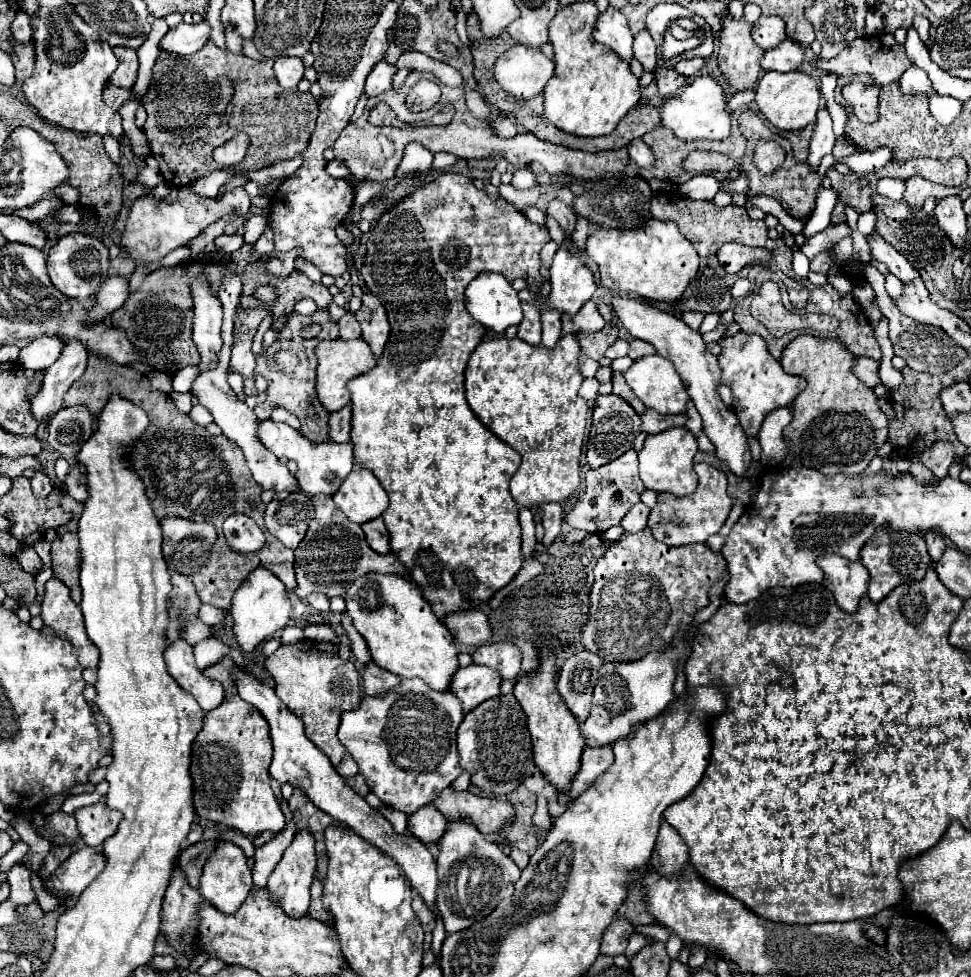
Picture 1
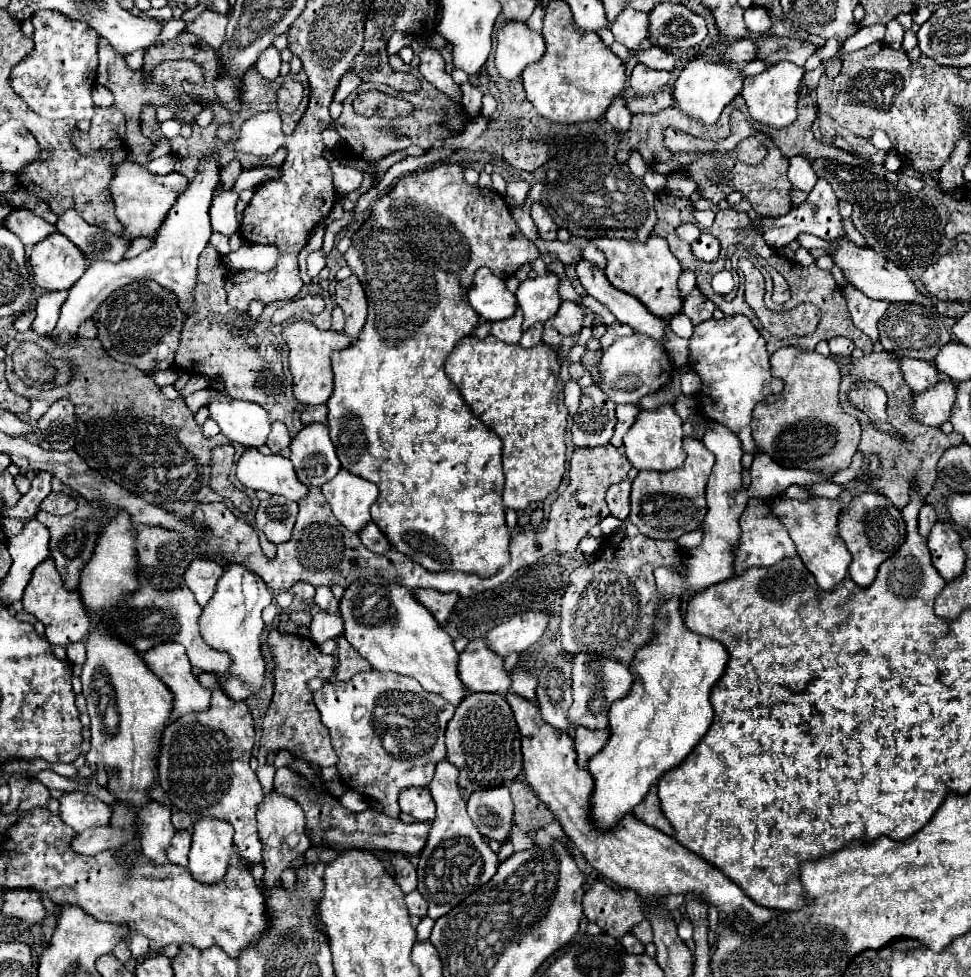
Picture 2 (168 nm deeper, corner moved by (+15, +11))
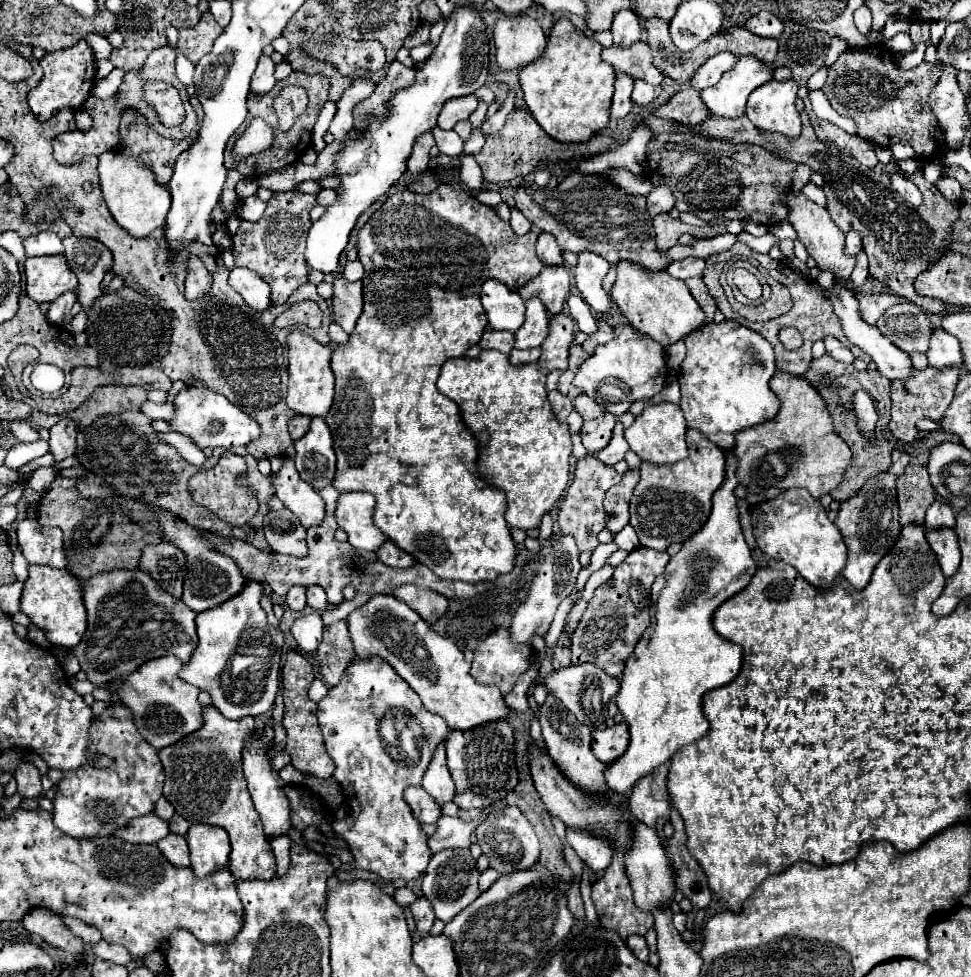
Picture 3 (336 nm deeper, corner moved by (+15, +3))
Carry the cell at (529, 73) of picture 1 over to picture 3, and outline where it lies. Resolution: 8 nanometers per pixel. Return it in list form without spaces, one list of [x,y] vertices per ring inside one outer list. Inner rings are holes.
[[[528,15],[500,17],[494,25],[496,61],[500,71],[518,71],[538,61],[546,51],[546,35],[538,21]]]

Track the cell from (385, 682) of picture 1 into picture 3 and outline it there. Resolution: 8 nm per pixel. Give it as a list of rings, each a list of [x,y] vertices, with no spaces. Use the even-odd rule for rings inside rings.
[[[346,621],[332,623],[328,629],[324,629],[324,637],[322,637],[322,643],[318,645],[314,659],[320,663],[322,679],[330,687],[338,685],[340,679],[344,677],[346,669],[350,667],[352,659],[356,657],[352,651],[354,649],[352,649],[352,641],[348,637]]]

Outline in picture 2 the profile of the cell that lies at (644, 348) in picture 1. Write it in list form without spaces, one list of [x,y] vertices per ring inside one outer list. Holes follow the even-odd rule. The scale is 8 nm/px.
[[[614,321],[612,325],[606,327],[606,333],[602,335],[600,345],[602,345],[602,349],[608,349],[608,347],[612,345],[614,339],[624,337],[624,335],[632,335],[632,333],[634,333],[634,331],[632,331],[628,325],[624,325],[624,323],[620,323],[620,321]]]

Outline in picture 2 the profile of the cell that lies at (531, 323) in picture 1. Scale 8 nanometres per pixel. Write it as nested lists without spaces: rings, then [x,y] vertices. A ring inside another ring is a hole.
[[[520,309],[510,319],[492,323],[490,335],[494,335],[496,339],[500,339],[504,343],[510,343],[510,345],[518,343],[520,337],[522,337],[522,313],[520,313]]]

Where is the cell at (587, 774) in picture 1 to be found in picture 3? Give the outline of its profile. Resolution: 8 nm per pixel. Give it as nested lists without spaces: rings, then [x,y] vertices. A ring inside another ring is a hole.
[[[624,723],[604,731],[592,731],[592,753],[596,753],[602,763],[610,765],[614,757],[620,757],[624,747],[628,747],[628,729]]]

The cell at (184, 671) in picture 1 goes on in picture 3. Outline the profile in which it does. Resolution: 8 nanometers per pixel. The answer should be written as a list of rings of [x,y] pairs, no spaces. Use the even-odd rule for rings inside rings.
[[[172,655],[146,661],[140,669],[136,669],[136,673],[130,673],[126,677],[124,687],[118,693],[120,701],[126,703],[128,709],[132,709],[140,735],[156,749],[176,743],[180,737],[200,729],[202,725],[202,707],[198,701],[200,689],[178,677],[178,671],[182,667],[182,661]]]

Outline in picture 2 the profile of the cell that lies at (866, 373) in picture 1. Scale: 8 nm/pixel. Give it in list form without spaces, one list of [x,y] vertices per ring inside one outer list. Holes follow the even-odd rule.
[[[832,337],[828,341],[828,345],[834,355],[852,355],[852,351],[854,351],[854,343],[848,341],[846,337]]]

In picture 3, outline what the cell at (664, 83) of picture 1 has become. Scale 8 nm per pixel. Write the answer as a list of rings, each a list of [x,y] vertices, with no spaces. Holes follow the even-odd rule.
[[[636,79],[634,81],[634,91],[632,91],[632,101],[638,105],[648,105],[650,101],[654,101],[660,95],[662,87],[652,87],[646,81]]]

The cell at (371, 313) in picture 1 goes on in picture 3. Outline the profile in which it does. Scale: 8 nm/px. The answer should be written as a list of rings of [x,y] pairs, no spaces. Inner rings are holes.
[[[342,277],[336,279],[332,295],[332,311],[334,311],[334,321],[346,333],[352,333],[356,321],[362,315],[362,281],[350,283]]]

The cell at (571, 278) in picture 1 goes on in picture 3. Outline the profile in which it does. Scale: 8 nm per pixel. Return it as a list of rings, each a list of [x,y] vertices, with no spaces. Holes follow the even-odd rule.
[[[540,297],[526,299],[526,321],[516,331],[516,347],[530,349],[542,345],[548,335],[548,309]]]

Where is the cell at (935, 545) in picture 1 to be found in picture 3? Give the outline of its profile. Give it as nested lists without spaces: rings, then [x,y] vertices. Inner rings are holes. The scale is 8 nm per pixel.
[[[936,501],[928,507],[926,511],[926,519],[924,519],[924,527],[928,529],[936,529],[936,527],[954,527],[954,513],[948,507],[948,503]]]

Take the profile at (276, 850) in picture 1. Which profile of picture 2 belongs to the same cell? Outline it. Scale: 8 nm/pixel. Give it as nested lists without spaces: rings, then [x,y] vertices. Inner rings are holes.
[[[264,763],[264,765],[260,765],[258,769],[256,769],[256,773],[258,773],[258,779],[260,779],[260,783],[262,783],[262,789],[264,789],[264,793],[272,793],[272,787],[274,787],[274,775],[276,775],[276,767],[274,765],[270,765],[270,763]]]

